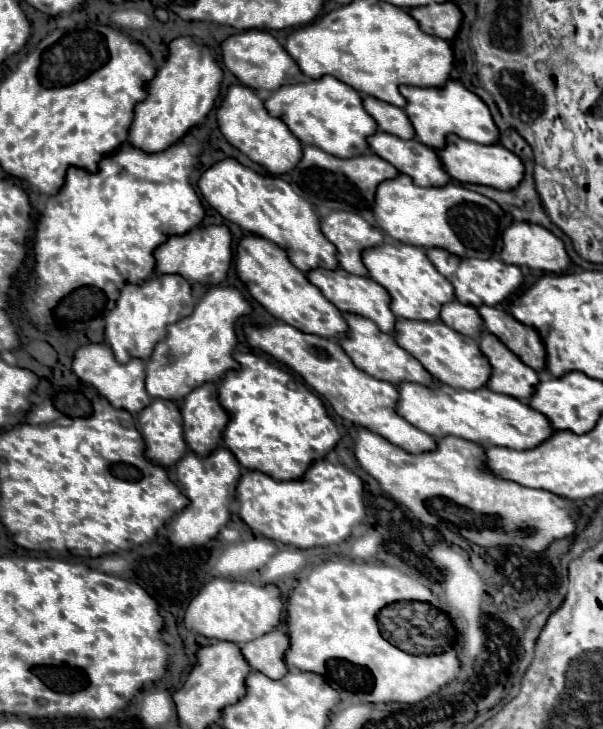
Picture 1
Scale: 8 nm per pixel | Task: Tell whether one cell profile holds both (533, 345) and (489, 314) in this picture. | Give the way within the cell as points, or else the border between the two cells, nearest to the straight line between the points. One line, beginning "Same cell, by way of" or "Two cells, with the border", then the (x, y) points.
Same cell, by way of (531, 338), (501, 315)

